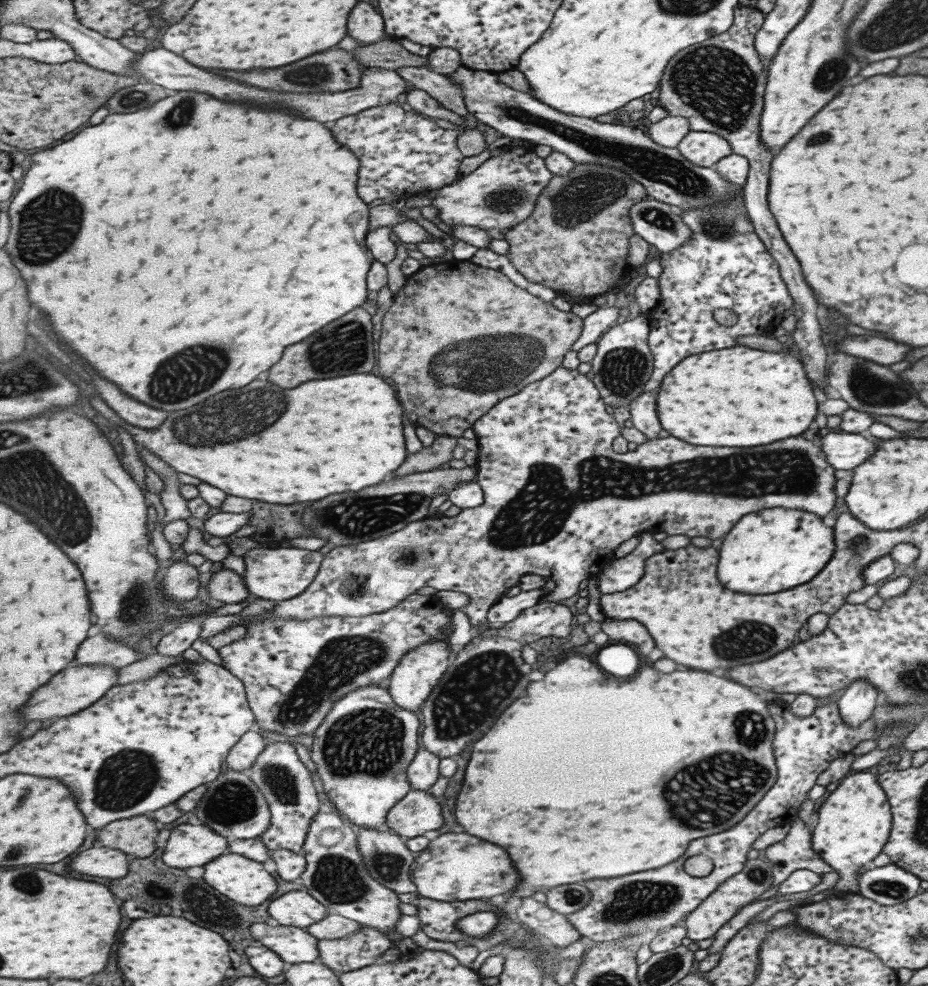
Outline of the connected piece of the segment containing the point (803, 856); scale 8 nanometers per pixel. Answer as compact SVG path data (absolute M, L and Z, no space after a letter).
M799 818L790 822L785 837L765 848L761 857L772 864L772 886L783 882L791 872L799 869L807 869L818 875L832 870L811 848L809 829Z

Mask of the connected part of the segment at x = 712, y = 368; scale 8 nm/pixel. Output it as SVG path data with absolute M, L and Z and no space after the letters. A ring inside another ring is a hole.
M731 346L723 350L711 350L705 354L693 354L683 358L663 378L657 396L657 416L661 428L671 436L691 442L695 446L761 446L781 438L797 436L811 424L817 414L817 404L811 386L799 360L785 352L749 350L745 346Z

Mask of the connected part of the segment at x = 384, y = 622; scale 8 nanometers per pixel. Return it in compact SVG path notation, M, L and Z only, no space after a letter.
M413 593L391 610L369 616L259 620L247 626L245 638L217 651L223 666L245 682L250 705L256 714L256 729L285 734L290 739L303 733L314 733L312 736L315 737L339 699L365 686L386 685L407 653L435 639L446 639L453 631L452 611L436 596Z

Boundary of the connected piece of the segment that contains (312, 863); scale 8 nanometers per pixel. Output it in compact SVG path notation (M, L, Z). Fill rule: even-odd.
M318 812L309 827L308 837L304 844L303 854L307 859L307 870L302 874L303 886L319 901L324 903L329 913L344 916L363 925L372 926L388 934L389 940L397 942L404 938L397 930L397 922L401 918L401 908L399 908L399 896L397 892L379 882L376 878L371 878L367 872L363 857L358 849L358 834L353 832L351 824L347 822L339 812Z

